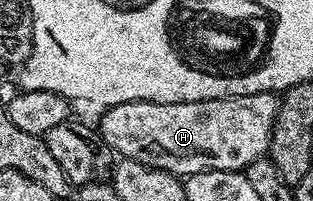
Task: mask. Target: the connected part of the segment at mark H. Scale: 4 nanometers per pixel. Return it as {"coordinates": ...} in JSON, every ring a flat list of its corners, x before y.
{"coordinates":[[275,93,251,94,250,96,234,96,218,100,202,100,201,102,123,102,117,106,109,106,103,111,98,125,98,133,113,155,120,158,133,158,165,170,177,176,189,176,203,170,247,171,254,160,265,157,268,153,270,136,274,128,276,113,280,107,280,98]]}

